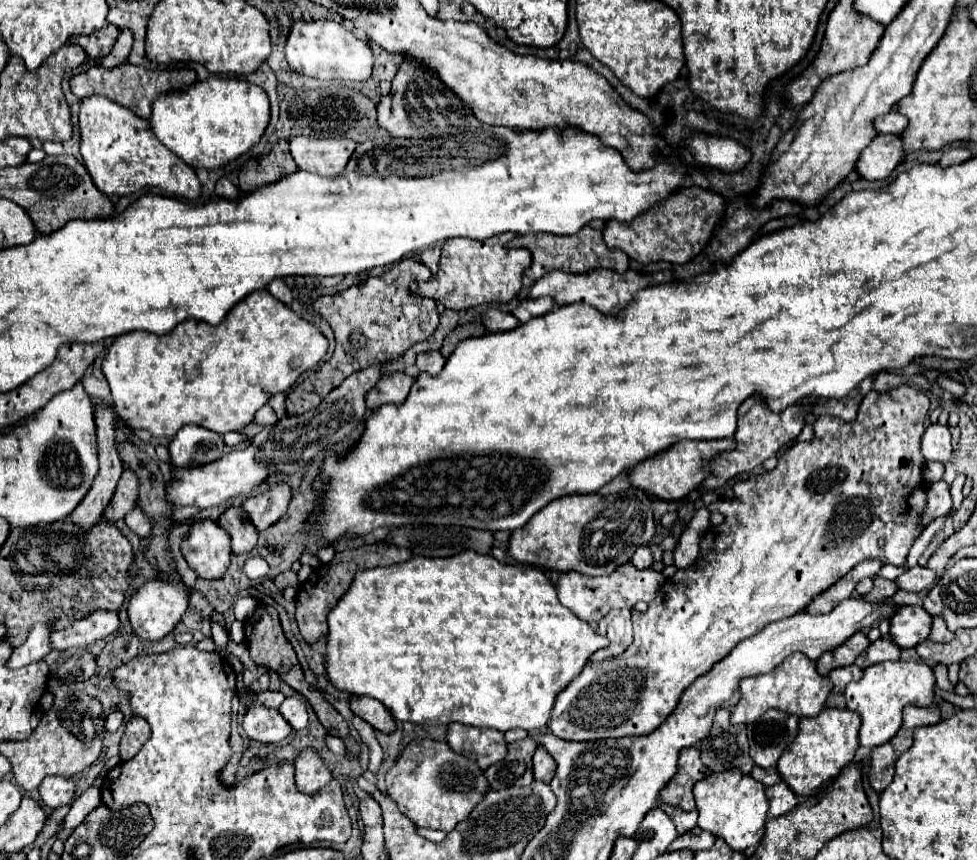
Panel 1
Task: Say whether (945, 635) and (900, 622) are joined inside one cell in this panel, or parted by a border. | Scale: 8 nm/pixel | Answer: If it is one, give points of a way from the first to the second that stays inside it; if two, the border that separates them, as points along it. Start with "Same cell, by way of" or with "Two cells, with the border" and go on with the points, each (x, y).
Two cells, with the border (928, 638), (932, 627), (932, 616)

